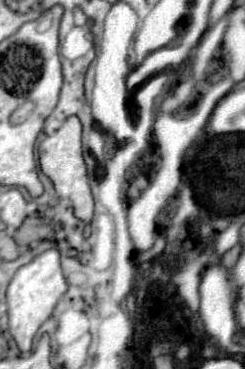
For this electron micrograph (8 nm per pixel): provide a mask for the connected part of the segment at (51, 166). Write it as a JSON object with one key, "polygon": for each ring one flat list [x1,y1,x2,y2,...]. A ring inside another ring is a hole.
{"polygon":[[72,116,62,124,60,130,56,130,52,136,46,136,38,146,38,156,40,156,40,168,54,182,58,196,68,198,74,206,76,218,80,218,84,224,90,224,92,212,94,212,94,202,92,202,92,194,90,194,86,162,82,158,82,124,80,124,80,120,76,116]]}

